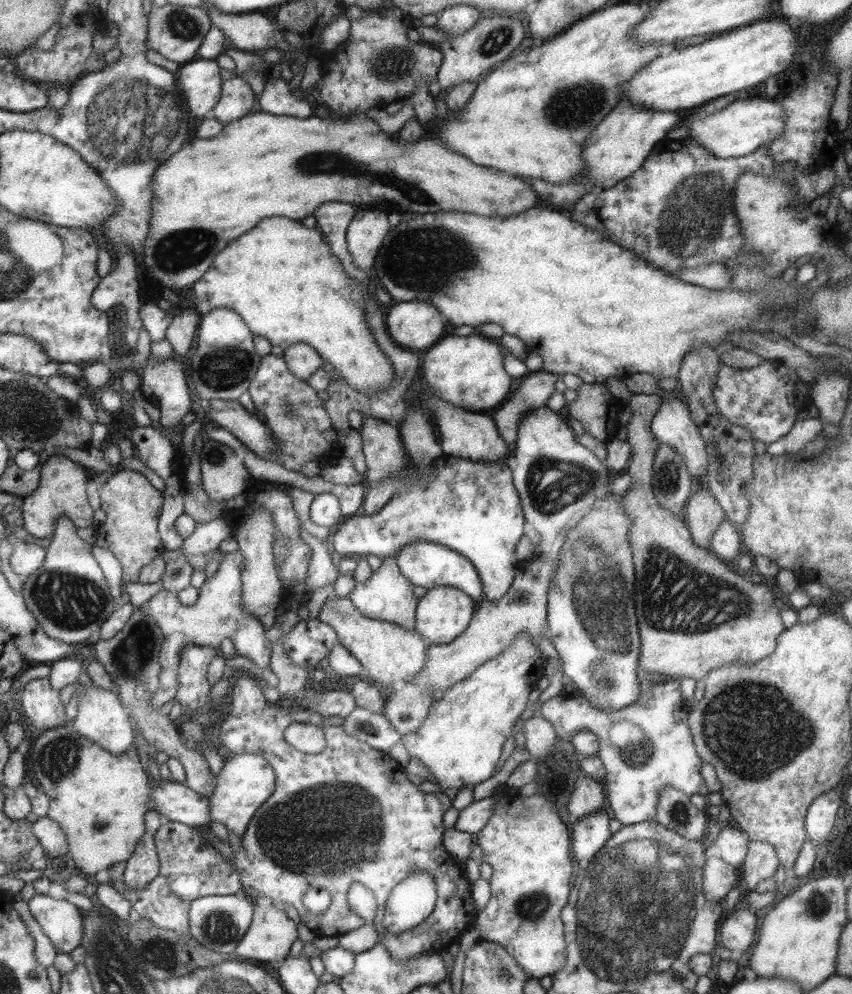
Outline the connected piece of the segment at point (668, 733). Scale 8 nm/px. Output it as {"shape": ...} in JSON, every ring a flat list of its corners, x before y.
{"shape":[[639,676,639,694,632,703,614,711,596,709,583,696,572,697,565,692,559,695,544,698,540,704,539,714,552,724,556,736,560,740,568,740,582,730,591,731,598,738,597,756,606,769,605,798,613,812,613,818,622,825,630,825,643,821,653,821,656,815,656,802,660,790,666,786,674,786,683,794,700,794,704,796,707,787,699,774,701,761,695,753,694,744,687,726,688,704,681,698,679,682,676,678,666,679,663,682,653,682,648,676]]}

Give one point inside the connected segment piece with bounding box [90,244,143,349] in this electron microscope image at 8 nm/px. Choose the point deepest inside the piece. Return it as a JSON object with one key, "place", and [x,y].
{"place":[121,286]}

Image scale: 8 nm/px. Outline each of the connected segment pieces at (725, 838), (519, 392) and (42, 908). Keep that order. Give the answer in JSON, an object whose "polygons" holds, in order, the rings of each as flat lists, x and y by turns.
{"polygons":[[[732,823,721,825,715,838,715,846,719,848,719,858,733,868,741,868,750,840,742,830]],[[539,369,531,371,527,378,521,377,516,391,495,410,485,409,495,423,495,428,507,446,516,439,518,420,532,408,544,407,555,389,555,381,560,378,555,373]],[[35,893,26,902,31,916,38,922,45,936,51,941,57,953,71,952,81,942,82,922,78,907,65,898,54,899,46,894]]]}

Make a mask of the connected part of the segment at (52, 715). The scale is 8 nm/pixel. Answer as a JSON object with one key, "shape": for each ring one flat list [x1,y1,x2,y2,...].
{"shape":[[47,677,35,678,29,680,16,695,23,716,29,719,30,728,50,729,68,724,58,691,50,687]]}

